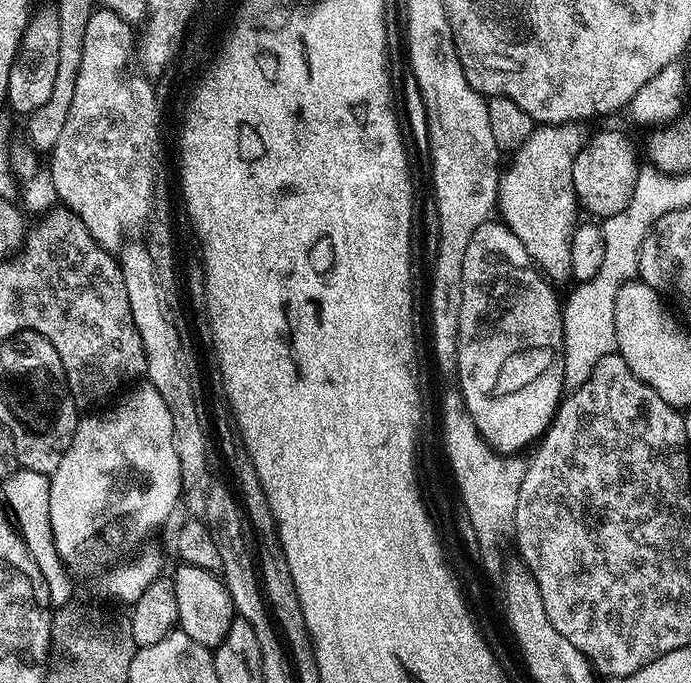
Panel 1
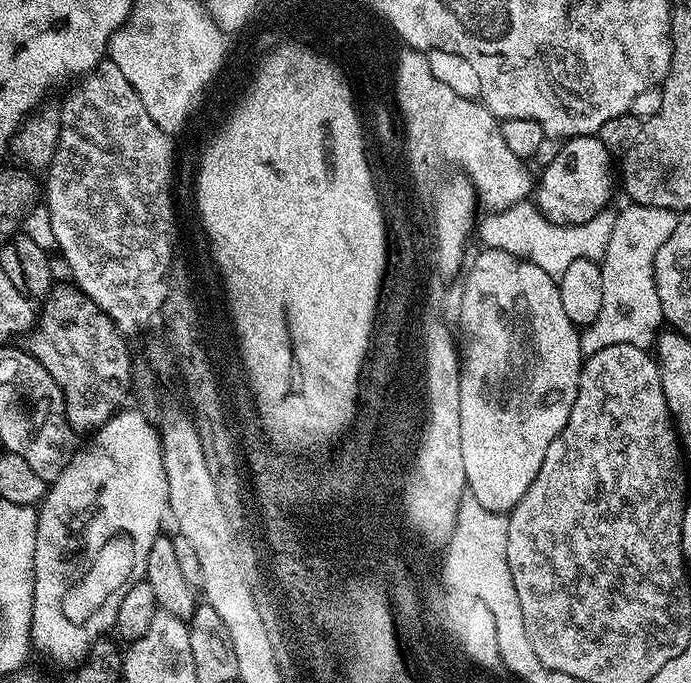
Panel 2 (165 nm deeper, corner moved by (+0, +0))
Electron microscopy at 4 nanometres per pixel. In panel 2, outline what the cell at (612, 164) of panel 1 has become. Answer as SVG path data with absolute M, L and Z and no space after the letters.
M599 135L574 136L563 141L556 157L538 176L534 188L534 203L542 215L555 224L590 222L599 212L609 207L608 195L614 184L614 161Z

